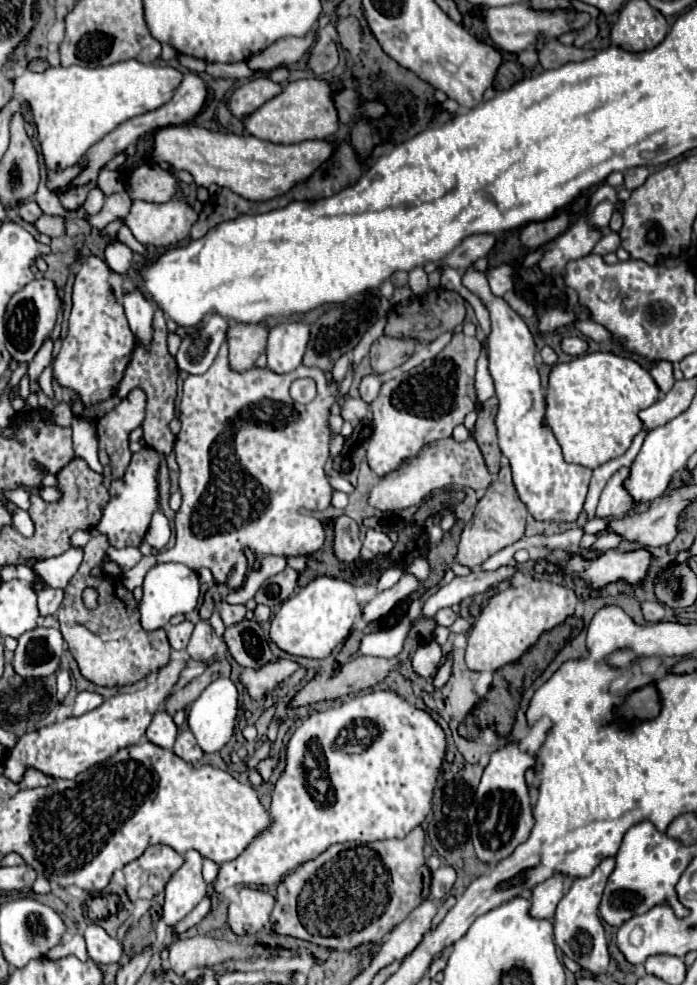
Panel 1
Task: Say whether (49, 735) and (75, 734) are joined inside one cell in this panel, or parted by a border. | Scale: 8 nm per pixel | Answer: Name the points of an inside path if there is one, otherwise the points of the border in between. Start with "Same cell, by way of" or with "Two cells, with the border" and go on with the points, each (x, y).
Same cell, by way of (63, 740)

